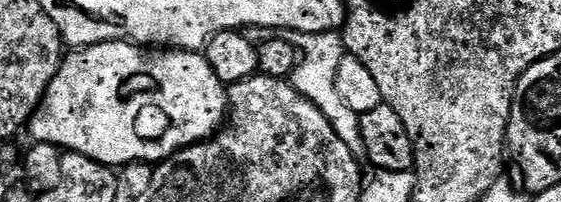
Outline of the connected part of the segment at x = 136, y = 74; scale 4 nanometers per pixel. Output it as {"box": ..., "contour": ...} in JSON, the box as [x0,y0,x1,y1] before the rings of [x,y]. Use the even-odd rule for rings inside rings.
{"box":[30,41,228,167],"contour":[[[107,41],[65,56],[32,117],[30,134],[33,142],[81,153],[106,167],[123,167],[133,163],[159,163],[180,149],[207,141],[225,124],[228,112],[226,87],[210,71],[203,52]]]}

